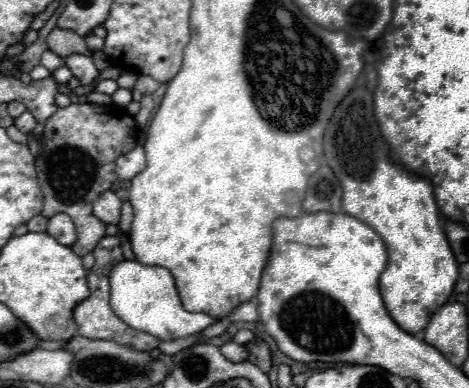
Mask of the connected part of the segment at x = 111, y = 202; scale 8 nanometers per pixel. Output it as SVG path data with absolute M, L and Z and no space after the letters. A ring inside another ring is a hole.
M108 190L108 192L98 196L98 200L94 204L94 214L104 224L118 224L118 220L120 220L120 206L122 206L122 200L112 190Z

